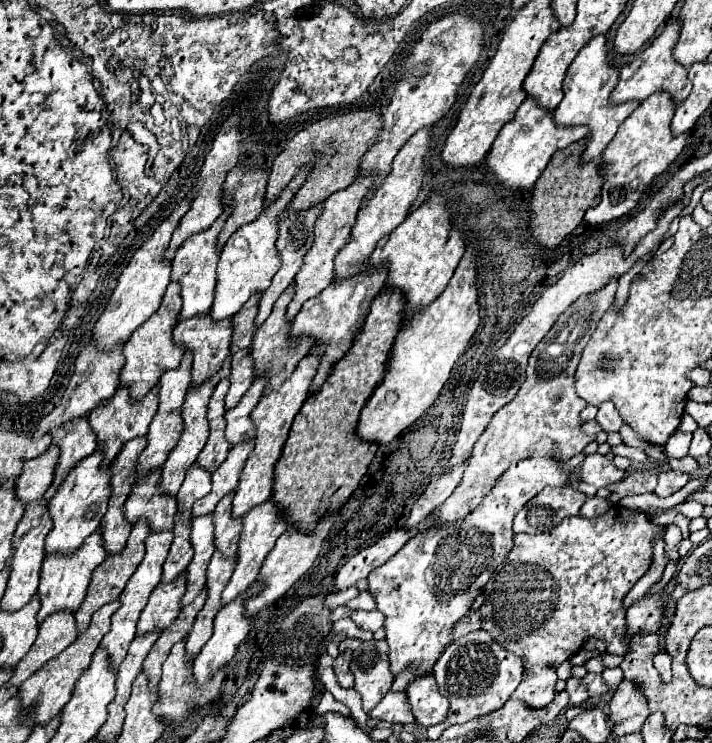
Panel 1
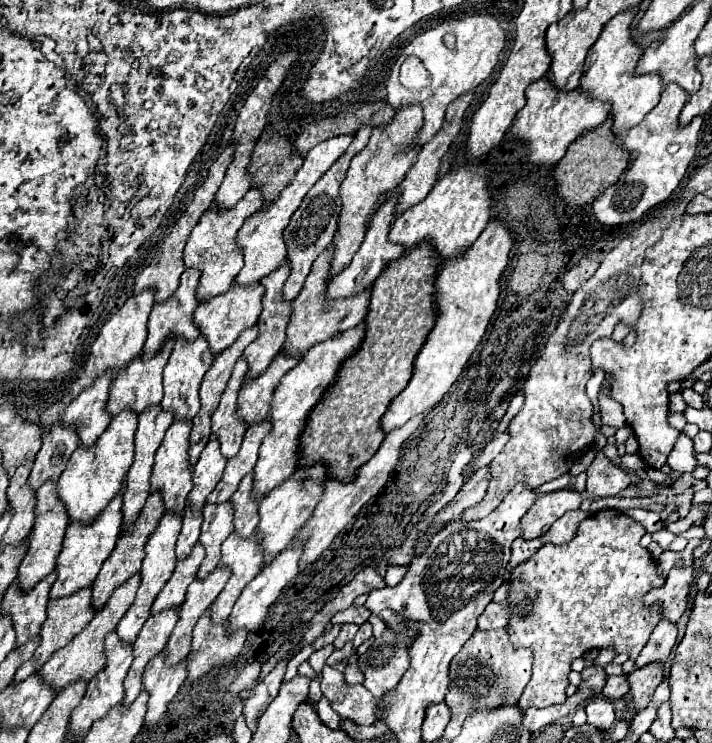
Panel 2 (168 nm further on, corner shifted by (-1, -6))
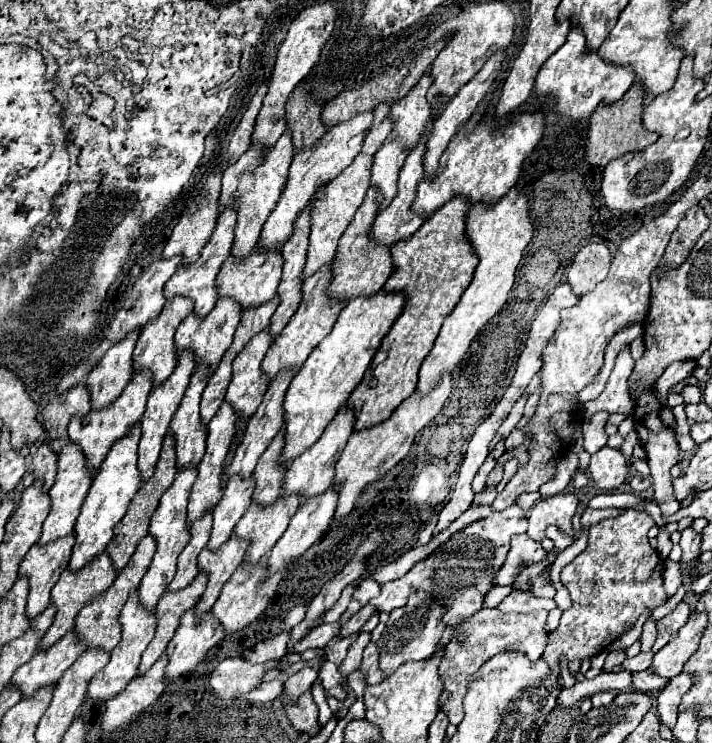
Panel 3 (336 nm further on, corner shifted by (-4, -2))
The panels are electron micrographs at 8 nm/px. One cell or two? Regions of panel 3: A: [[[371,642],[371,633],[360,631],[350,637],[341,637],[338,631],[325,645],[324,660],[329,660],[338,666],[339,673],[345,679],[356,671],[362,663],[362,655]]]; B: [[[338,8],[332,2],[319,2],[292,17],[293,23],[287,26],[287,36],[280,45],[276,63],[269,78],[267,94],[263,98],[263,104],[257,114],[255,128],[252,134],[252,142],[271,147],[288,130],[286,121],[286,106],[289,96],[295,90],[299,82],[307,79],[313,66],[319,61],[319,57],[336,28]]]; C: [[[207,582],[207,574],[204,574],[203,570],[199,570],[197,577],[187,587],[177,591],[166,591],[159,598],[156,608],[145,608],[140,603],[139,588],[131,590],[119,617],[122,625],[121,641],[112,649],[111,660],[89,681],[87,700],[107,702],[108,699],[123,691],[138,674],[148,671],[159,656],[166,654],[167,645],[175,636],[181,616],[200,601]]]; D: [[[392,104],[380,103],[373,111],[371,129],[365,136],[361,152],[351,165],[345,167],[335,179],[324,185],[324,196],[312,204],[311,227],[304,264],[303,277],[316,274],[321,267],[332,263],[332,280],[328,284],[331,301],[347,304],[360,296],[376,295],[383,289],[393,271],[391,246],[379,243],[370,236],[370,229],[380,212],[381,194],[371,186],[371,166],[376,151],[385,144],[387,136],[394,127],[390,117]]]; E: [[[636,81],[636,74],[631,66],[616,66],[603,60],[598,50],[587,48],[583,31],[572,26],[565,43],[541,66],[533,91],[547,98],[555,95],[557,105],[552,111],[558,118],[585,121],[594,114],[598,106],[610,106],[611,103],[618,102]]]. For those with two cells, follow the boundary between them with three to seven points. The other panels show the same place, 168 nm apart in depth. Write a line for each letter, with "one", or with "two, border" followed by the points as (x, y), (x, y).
A: two, border (358, 634), (349, 644), (346, 654), (338, 665)
B: one
C: two, border (156, 608), (157, 624), (152, 638), (142, 652), (137, 667), (138, 673)
D: two, border (370, 185), (350, 222), (338, 239), (332, 262)
E: one

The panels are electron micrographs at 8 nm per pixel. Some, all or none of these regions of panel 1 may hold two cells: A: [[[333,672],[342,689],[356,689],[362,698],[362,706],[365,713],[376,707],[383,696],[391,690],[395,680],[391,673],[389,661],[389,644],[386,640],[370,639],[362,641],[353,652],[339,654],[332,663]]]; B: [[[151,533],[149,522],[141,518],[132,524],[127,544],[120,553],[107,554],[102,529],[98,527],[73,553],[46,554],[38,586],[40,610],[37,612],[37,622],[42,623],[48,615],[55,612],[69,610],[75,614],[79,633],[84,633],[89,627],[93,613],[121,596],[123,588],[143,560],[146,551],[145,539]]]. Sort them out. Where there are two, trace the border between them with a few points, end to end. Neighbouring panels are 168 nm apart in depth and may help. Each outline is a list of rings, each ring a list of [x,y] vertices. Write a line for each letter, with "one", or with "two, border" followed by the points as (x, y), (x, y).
A: two, border (352, 652), (348, 668), (353, 676), (354, 687)
B: two, border (107, 554), (92, 571), (86, 592), (78, 607), (73, 611)

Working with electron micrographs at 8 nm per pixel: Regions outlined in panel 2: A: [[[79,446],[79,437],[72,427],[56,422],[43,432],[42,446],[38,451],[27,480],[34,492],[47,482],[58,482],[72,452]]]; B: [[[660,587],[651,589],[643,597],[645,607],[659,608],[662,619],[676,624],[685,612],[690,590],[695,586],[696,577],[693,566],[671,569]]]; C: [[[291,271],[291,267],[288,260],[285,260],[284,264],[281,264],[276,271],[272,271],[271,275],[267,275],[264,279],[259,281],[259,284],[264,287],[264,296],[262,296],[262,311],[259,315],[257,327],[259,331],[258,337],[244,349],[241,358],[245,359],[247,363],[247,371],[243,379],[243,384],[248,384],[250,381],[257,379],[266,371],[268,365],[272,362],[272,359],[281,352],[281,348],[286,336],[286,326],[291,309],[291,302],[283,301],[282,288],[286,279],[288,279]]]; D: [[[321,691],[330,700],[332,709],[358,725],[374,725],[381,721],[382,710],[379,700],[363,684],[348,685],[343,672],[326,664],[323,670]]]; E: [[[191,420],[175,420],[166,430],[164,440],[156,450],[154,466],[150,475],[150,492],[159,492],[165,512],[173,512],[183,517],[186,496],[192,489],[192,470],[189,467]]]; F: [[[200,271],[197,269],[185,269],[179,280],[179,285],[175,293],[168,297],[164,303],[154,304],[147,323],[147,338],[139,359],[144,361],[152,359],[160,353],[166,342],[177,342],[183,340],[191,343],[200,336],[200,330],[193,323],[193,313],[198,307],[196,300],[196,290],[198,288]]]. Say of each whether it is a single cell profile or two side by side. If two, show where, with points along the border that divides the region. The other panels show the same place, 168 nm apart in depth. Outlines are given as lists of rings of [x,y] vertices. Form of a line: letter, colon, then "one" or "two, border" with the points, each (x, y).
A: one
B: one
C: one
D: one
E: one
F: one

